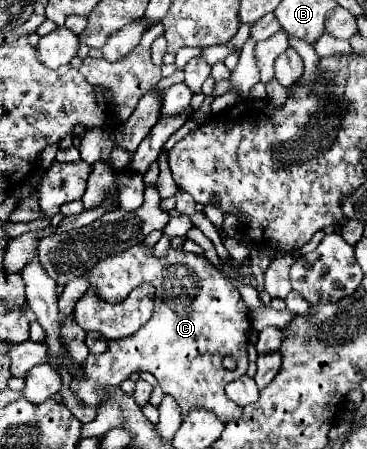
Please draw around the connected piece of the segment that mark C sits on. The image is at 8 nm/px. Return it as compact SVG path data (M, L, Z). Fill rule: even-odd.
M137 244L131 250L119 252L117 256L109 256L109 258L97 262L95 268L91 272L87 272L87 278L91 284L89 288L97 290L109 302L125 300L129 296L129 292L143 282L153 284L157 292L155 292L153 318L145 326L141 326L139 332L109 342L109 350L99 356L95 356L95 354L87 356L85 372L89 372L89 380L85 380L81 384L77 384L77 382L71 384L71 390L79 396L79 400L83 404L97 406L97 400L99 400L97 388L119 386L133 372L149 370L151 374L155 374L155 378L159 380L165 394L177 396L183 416L185 416L185 412L189 412L189 408L195 408L195 406L213 408L213 412L217 412L217 416L221 416L221 420L225 420L225 422L241 416L241 406L237 406L235 402L231 402L227 398L225 384L229 384L231 380L235 380L247 372L249 360L247 360L245 348L247 348L247 330L249 330L249 310L247 310L239 290L215 264L211 264L205 256L187 254L181 250L171 250L167 256L155 258L151 254L151 248ZM227 356L231 356L237 362L235 370L227 370L223 366L223 358L227 358Z

